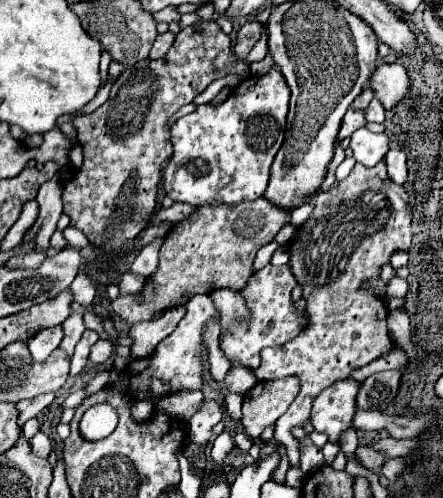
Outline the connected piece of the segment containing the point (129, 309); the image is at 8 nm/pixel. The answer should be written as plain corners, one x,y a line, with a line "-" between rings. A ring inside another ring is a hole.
267,198
253,202
239,202
237,206
207,204
195,208
195,212
175,224
163,246
159,248
159,270
149,276
141,294
143,304
131,296
119,296
111,302
111,310
125,322
143,322
157,310
177,308
189,302
197,294
211,294
217,288
241,290
253,274
253,260
261,246
275,240
277,232
289,224
291,212
275,206

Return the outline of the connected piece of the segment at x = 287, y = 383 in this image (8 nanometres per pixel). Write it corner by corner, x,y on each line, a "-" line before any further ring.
281,378
273,382
259,382
243,398
243,430
249,438
259,438
261,432
283,416
301,388
299,378

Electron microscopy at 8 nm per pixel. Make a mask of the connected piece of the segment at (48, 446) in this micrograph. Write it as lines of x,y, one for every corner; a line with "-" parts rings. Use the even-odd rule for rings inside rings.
41,430
31,438
31,446
33,446
33,454
41,456
41,458
47,458
53,450
53,444
51,444
51,438
47,434
43,434

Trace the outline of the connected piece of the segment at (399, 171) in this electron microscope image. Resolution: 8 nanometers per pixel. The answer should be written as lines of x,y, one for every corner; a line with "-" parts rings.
389,150
389,154
385,156
385,164
387,164
389,178
391,178
395,184
405,184
405,180
407,180
405,152
403,152
403,150

